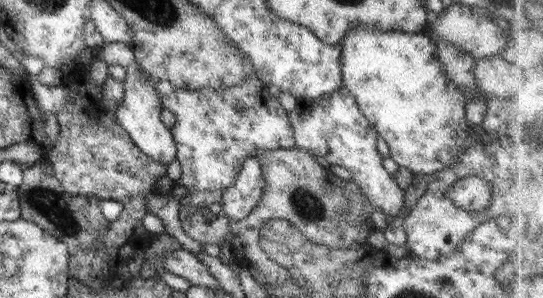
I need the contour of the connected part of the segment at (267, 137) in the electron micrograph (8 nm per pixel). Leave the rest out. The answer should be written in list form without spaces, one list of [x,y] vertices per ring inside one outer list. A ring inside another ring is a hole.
[[[251,76],[241,83],[225,89],[201,88],[183,89],[162,95],[162,105],[175,115],[176,124],[170,129],[177,145],[176,158],[181,163],[181,176],[175,182],[176,188],[168,190],[169,196],[179,199],[179,210],[183,205],[211,206],[213,202],[221,202],[223,192],[235,183],[241,166],[246,158],[257,150],[293,149],[295,145],[294,129],[290,123],[288,112],[269,93],[268,85],[257,76]]]

